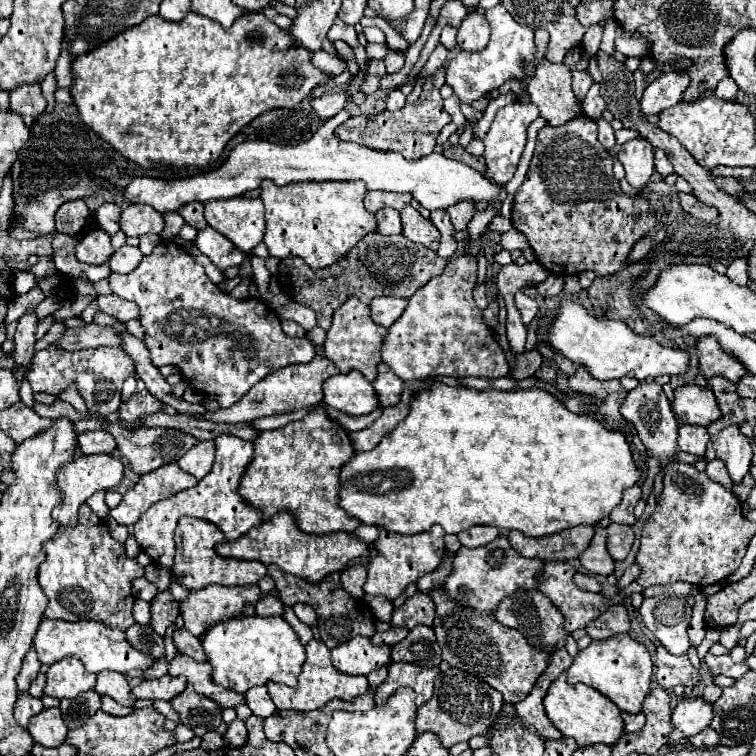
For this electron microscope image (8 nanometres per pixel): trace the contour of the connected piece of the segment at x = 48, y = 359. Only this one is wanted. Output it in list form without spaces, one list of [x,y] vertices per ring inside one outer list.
[[[54,345],[36,351],[32,367],[28,371],[28,383],[34,393],[60,395],[64,389],[76,383],[80,397],[84,399],[88,413],[92,415],[110,415],[120,407],[120,391],[126,377],[134,375],[134,363],[120,347],[98,347],[98,349],[80,349],[80,351],[62,351]]]

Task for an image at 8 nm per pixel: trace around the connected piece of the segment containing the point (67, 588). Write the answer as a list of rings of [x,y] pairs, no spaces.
[[[86,503],[80,507],[78,525],[74,529],[60,529],[54,539],[44,543],[44,551],[46,559],[38,569],[38,583],[50,601],[44,611],[48,619],[64,619],[72,623],[94,619],[122,631],[134,623],[132,581],[142,577],[144,569],[136,559],[126,557],[124,545],[112,539],[108,525],[98,519]]]

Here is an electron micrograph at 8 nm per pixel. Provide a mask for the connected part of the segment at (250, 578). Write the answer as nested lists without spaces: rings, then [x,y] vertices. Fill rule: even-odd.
[[[180,517],[176,533],[176,555],[174,555],[174,565],[172,565],[172,579],[180,585],[184,585],[188,591],[204,589],[206,585],[220,583],[220,585],[256,585],[264,575],[266,567],[260,561],[236,561],[236,559],[224,559],[216,555],[214,545],[224,541],[224,533],[214,525],[204,519],[194,519],[194,517]]]

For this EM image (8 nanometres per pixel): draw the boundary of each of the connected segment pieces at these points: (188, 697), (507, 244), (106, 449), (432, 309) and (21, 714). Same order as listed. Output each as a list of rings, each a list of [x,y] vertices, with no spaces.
[[[186,685],[184,693],[176,695],[170,705],[180,715],[180,721],[196,733],[196,737],[204,737],[222,723],[222,707],[210,697],[198,695],[192,685]]]
[[[510,229],[508,233],[502,235],[502,247],[508,249],[508,251],[514,251],[514,249],[528,249],[530,243],[526,239],[524,233],[520,233],[518,229]]]
[[[86,431],[78,437],[82,447],[82,455],[96,455],[96,453],[112,453],[116,449],[116,441],[108,431]]]
[[[472,255],[452,257],[444,273],[420,287],[408,299],[404,313],[388,327],[380,349],[382,363],[386,363],[402,381],[442,375],[488,379],[508,375],[508,361],[472,299],[476,271],[478,267]]]
[[[18,693],[18,701],[16,701],[16,707],[14,707],[14,719],[16,723],[22,727],[22,729],[28,729],[30,725],[30,719],[34,715],[38,715],[42,711],[42,703],[40,699],[32,697],[32,695],[22,695]]]

